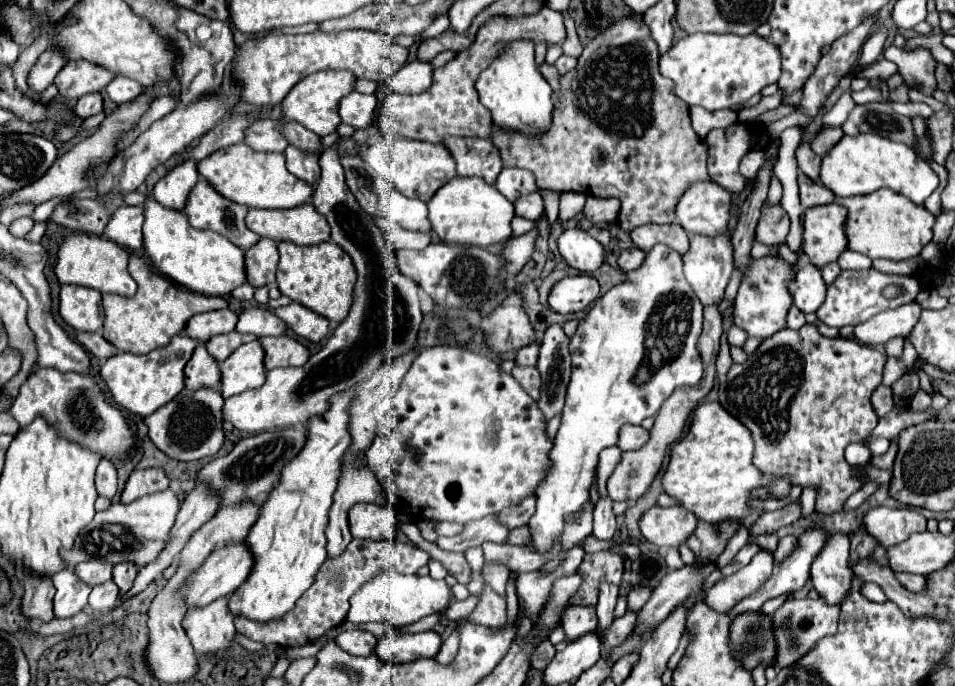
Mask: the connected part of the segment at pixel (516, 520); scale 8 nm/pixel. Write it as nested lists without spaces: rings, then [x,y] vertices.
[[[529,496],[525,498],[517,508],[507,508],[503,510],[499,516],[497,516],[497,522],[507,526],[509,530],[513,528],[519,528],[519,526],[525,526],[529,522],[529,518],[533,516],[535,512],[535,496]]]

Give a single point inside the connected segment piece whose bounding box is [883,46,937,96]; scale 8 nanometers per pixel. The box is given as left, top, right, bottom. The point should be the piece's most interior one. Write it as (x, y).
(917, 67)

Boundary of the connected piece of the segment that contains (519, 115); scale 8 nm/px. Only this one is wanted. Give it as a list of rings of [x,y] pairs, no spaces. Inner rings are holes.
[[[513,40],[507,48],[479,74],[477,92],[481,104],[491,110],[493,124],[509,130],[521,130],[523,134],[537,134],[547,130],[551,122],[553,102],[551,102],[551,86],[537,70],[535,50],[531,40]]]

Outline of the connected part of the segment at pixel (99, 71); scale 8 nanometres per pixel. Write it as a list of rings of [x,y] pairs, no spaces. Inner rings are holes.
[[[73,60],[55,76],[55,86],[63,98],[79,100],[85,94],[103,92],[109,80],[113,80],[113,72],[97,64],[87,64],[87,60]]]

